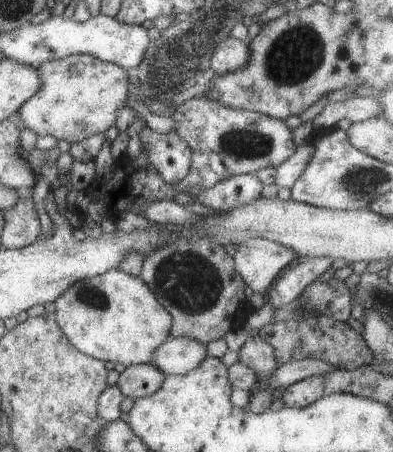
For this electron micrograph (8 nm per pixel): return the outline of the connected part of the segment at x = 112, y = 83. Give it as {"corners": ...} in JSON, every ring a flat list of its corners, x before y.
{"corners":[[89,54,47,60,36,70,40,75,40,87,21,104,17,113,20,125,38,136,51,135,58,141,74,144,86,137,103,134,115,125,117,111,129,99,127,79,132,72]]}

